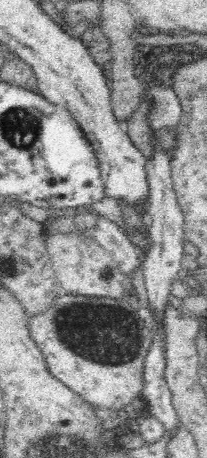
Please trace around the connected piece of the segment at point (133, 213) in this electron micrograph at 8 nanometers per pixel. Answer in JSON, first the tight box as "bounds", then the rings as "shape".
{"bounds":[117,199,150,259],"shape":[[[117,199],[117,204],[123,212],[123,220],[127,224],[127,228],[123,228],[122,231],[129,239],[129,242],[137,250],[137,259],[143,258],[145,254],[145,248],[149,246],[149,218],[147,210],[149,210],[150,204],[147,200],[137,199],[136,201],[129,201],[127,199]]]}

